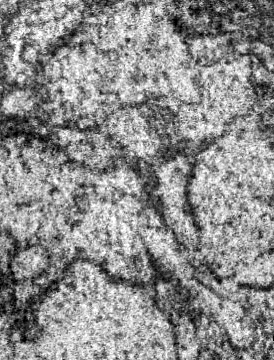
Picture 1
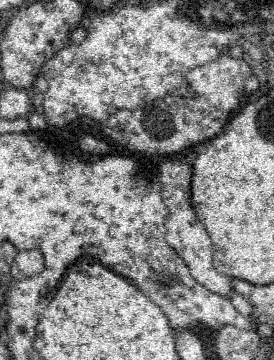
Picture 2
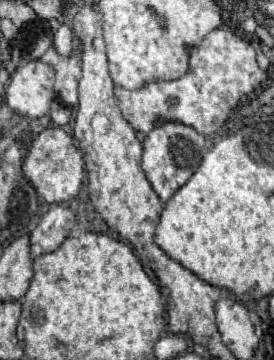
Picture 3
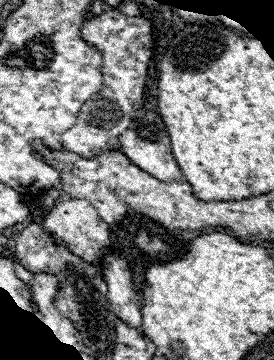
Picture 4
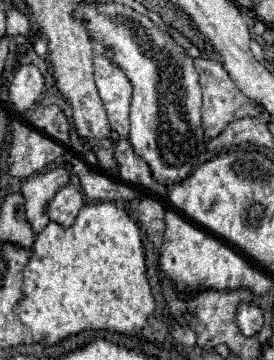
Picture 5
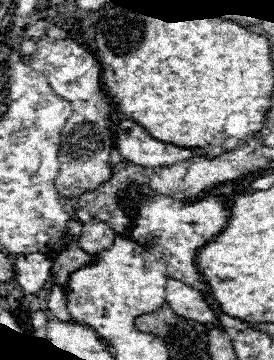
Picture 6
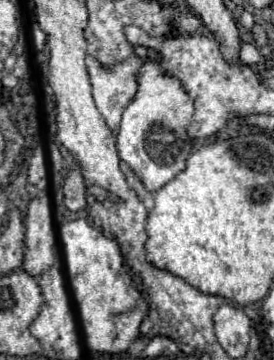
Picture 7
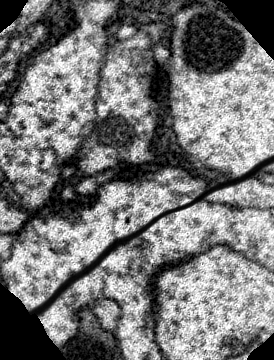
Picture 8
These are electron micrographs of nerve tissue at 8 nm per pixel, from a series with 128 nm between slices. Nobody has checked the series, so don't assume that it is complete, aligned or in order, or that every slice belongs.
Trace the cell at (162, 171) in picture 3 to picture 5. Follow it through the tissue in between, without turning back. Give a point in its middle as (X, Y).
(164, 127)

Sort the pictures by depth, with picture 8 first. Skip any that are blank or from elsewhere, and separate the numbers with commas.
8, 2, 1, 6, 4, 3, 7, 5

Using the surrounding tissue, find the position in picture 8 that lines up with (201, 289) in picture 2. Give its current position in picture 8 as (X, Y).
(254, 211)

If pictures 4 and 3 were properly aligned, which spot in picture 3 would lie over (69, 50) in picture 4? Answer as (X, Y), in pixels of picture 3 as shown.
(190, 43)

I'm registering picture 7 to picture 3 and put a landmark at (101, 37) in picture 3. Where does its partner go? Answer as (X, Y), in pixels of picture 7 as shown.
(83, 39)

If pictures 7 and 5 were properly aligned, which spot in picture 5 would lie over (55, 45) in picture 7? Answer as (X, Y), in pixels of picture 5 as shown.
(66, 55)

